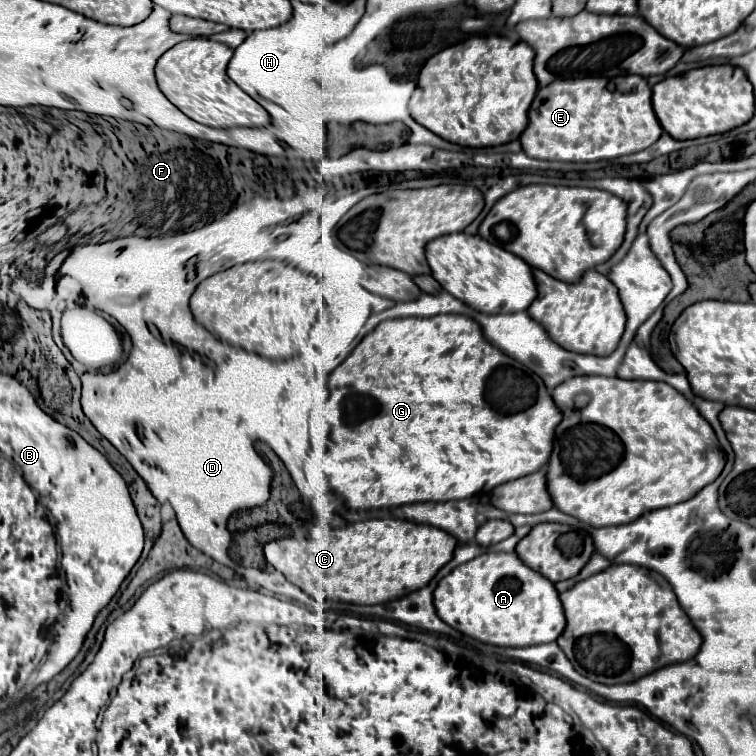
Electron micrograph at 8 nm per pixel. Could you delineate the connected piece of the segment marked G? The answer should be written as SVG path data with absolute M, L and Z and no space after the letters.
M436 315L432 319L392 319L382 321L372 333L368 333L360 345L352 351L352 355L332 371L330 375L330 405L340 407L340 425L332 427L332 445L324 457L322 471L330 483L330 489L344 499L350 509L378 509L378 507L398 507L406 503L420 501L452 501L466 499L483 489L494 489L506 481L520 479L524 475L536 473L548 463L552 451L554 429L562 421L562 413L552 401L546 385L538 375L526 369L522 363L508 357L504 351L498 351L486 337L482 335L480 325L466 315Z

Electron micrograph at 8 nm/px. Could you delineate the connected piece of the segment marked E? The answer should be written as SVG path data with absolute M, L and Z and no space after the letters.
M630 73L618 77L586 75L586 77L556 79L554 83L538 89L528 117L530 123L526 127L526 133L522 133L520 137L522 149L526 141L526 155L530 155L532 159L546 159L546 161L616 159L650 147L662 135L658 117L652 111L652 87L644 77Z

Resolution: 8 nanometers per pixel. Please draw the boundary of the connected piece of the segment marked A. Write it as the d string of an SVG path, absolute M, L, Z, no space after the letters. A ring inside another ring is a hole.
M490 551L458 565L434 591L438 617L460 633L500 647L530 647L550 643L566 627L562 603L554 583L538 575L516 553Z

